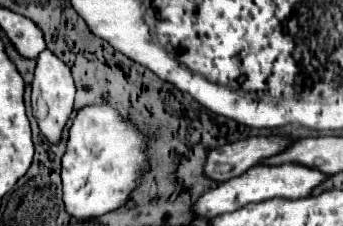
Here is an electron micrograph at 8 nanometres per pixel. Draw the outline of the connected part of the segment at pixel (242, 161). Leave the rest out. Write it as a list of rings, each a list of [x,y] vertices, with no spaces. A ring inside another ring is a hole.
[[[251,137],[227,143],[221,149],[209,151],[203,171],[207,179],[223,183],[233,177],[239,177],[241,173],[257,165],[257,161],[281,153],[281,149],[285,149],[285,145],[289,143],[291,139],[287,137]]]

